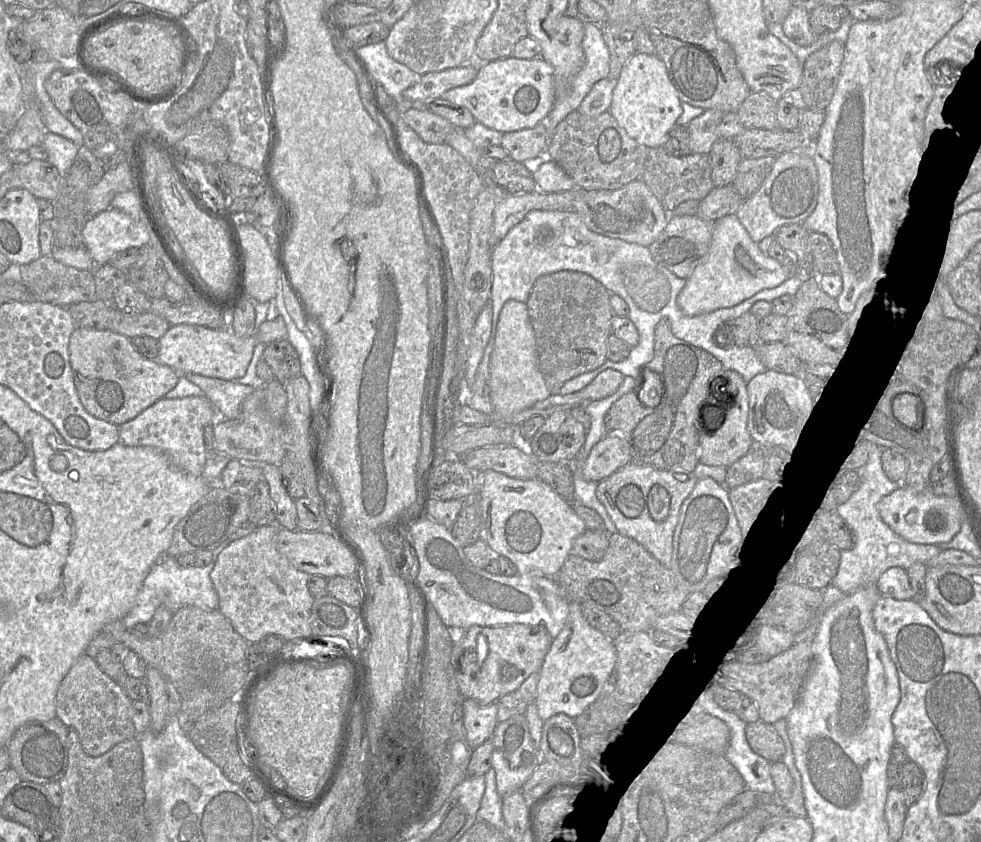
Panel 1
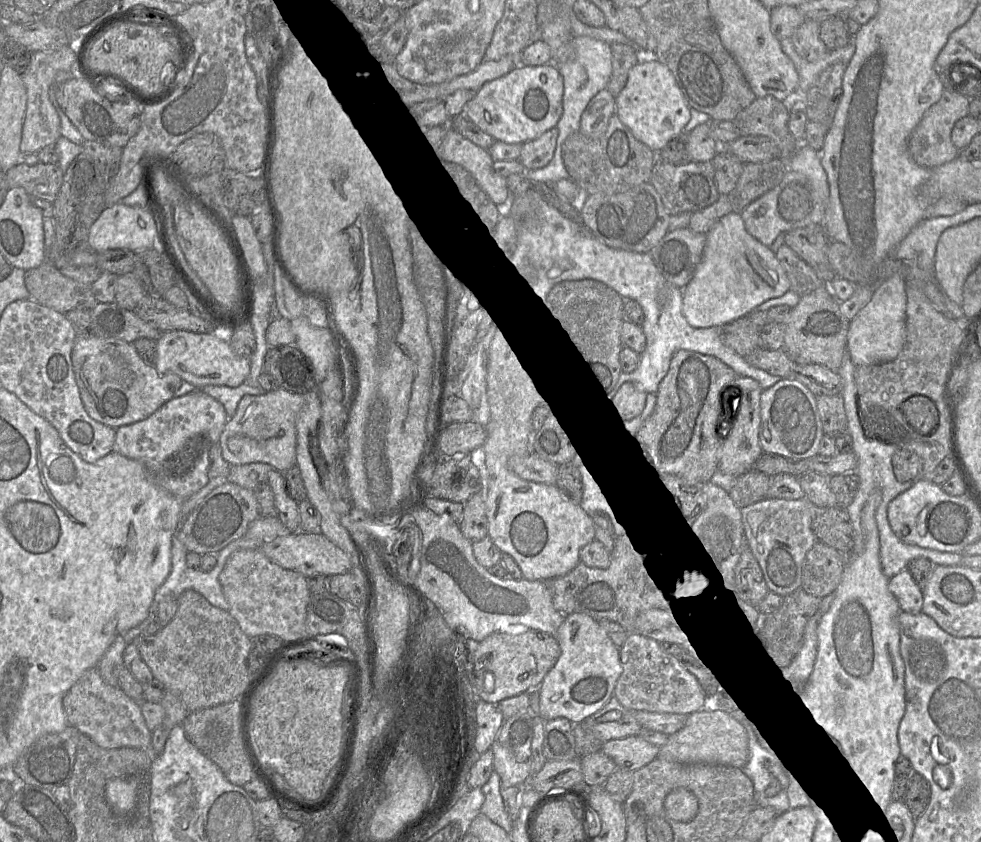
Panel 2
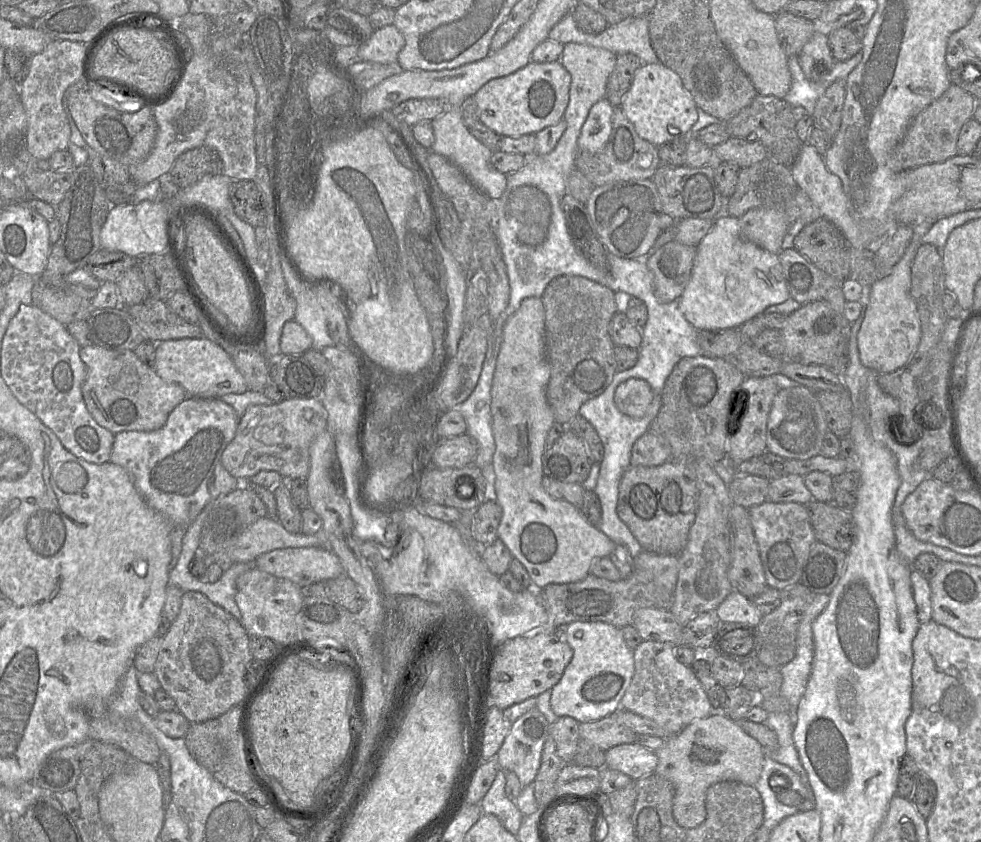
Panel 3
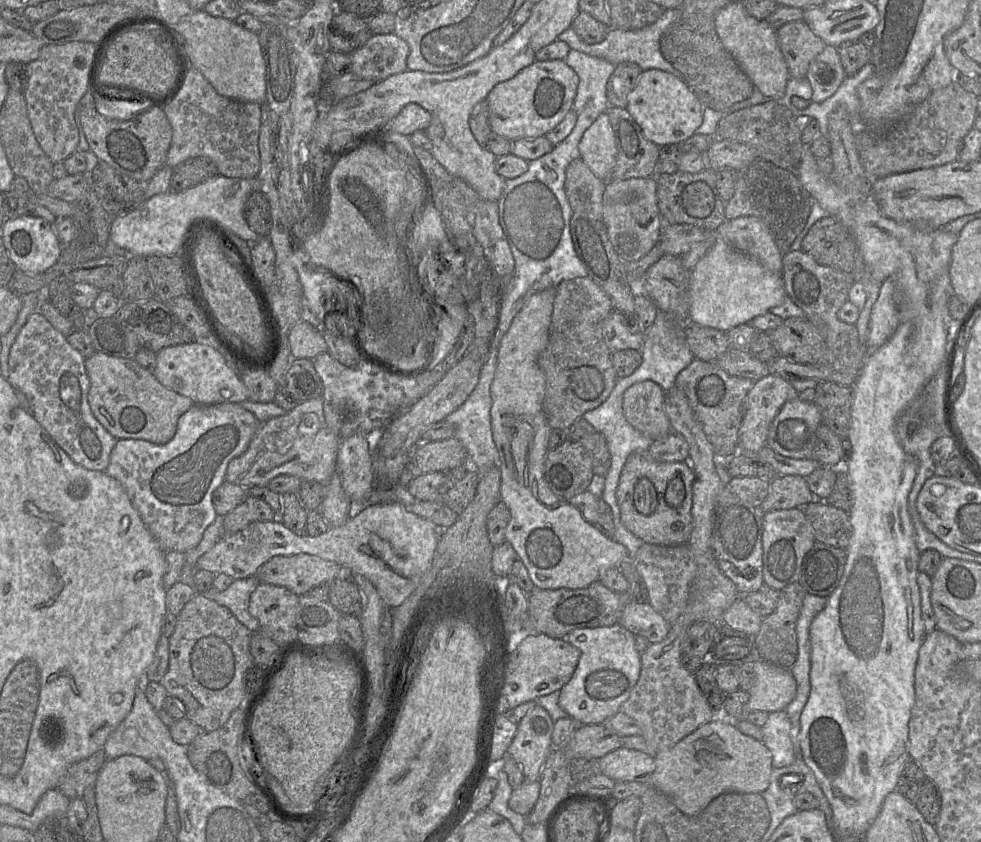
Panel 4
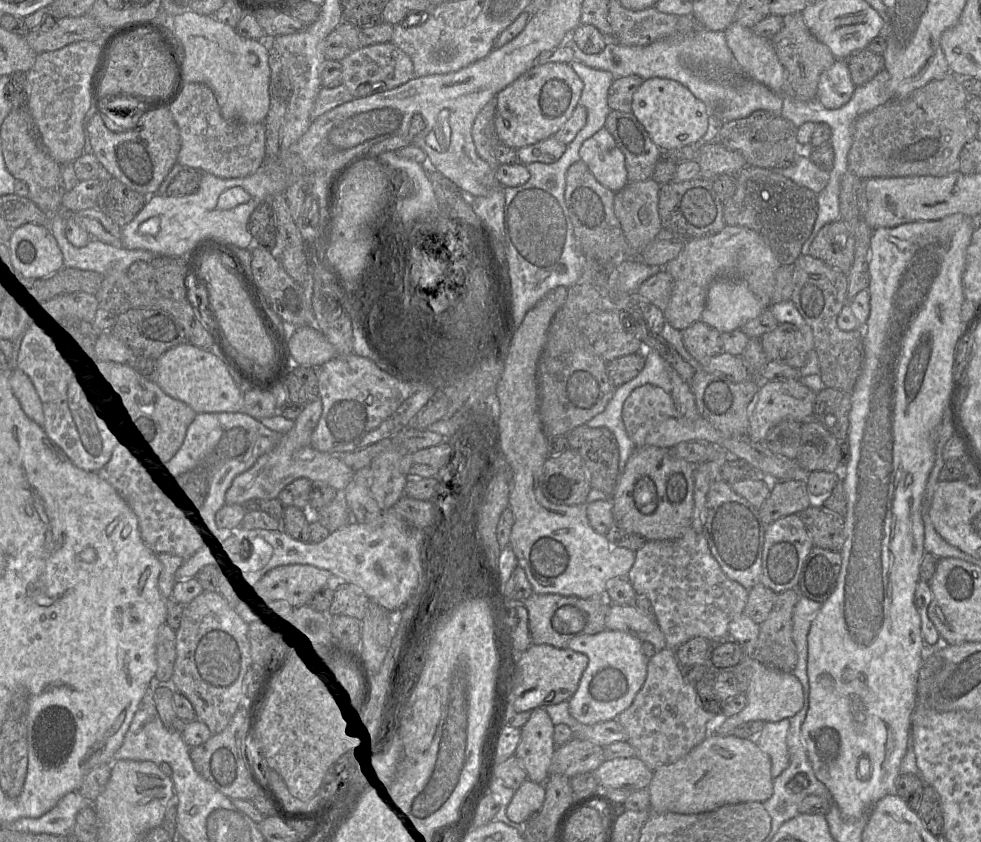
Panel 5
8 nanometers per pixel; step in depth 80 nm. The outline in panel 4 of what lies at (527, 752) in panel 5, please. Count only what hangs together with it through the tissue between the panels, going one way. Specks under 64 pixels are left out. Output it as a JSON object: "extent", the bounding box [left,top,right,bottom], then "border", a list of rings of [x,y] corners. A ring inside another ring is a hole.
{"extent":[507,705,554,781],"border":[[[539,705],[529,710],[517,724],[507,755],[521,767],[525,781],[538,781],[552,747],[554,722]]]}

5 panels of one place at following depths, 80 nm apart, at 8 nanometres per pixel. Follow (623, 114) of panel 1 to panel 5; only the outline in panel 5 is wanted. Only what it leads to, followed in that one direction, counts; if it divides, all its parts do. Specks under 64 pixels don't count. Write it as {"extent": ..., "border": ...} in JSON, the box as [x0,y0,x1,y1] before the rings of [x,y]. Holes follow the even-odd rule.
{"extent":[631,77,708,151],"border":[[[653,77],[643,80],[632,97],[631,112],[662,151],[701,144],[708,128],[706,105],[684,85],[667,78]]]}

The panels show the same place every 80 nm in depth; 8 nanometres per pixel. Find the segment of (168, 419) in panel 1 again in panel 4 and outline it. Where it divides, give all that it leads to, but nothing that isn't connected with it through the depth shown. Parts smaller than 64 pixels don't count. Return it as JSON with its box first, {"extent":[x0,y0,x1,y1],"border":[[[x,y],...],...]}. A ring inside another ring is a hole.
{"extent":[105,403,260,554],"border":[[[237,403],[194,404],[179,418],[176,434],[166,444],[117,440],[105,472],[122,484],[160,548],[186,554],[215,521],[213,492],[226,481],[230,461],[247,450],[260,424],[254,413]]]}

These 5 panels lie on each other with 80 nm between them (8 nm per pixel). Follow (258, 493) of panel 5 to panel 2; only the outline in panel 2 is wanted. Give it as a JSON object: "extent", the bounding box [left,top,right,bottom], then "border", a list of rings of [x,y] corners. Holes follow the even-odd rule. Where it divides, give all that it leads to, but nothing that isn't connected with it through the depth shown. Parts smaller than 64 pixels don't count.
{"extent":[220,388,305,472],"border":[[[279,388],[261,395],[245,395],[220,436],[222,457],[231,466],[265,463],[279,472],[296,465],[296,417],[305,404],[305,394]]]}

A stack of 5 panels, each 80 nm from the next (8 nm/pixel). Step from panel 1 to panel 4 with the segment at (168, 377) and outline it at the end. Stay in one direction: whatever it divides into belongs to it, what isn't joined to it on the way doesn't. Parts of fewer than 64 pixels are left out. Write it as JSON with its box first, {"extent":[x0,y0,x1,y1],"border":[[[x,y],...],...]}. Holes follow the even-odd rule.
{"extent":[85,352,193,444],"border":[[[95,352],[85,359],[90,378],[88,402],[96,419],[119,439],[140,439],[154,444],[166,444],[176,434],[179,418],[193,405],[193,401],[164,387],[135,359],[109,356]]]}

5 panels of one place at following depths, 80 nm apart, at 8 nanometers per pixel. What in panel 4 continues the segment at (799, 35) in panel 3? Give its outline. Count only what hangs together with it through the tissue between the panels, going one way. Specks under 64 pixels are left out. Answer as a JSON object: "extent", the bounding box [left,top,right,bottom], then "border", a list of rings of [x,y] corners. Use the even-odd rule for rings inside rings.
{"extent":[777,20,826,78],"border":[[[803,20],[786,23],[777,29],[780,49],[790,77],[805,78],[810,63],[824,50],[826,43]]]}

